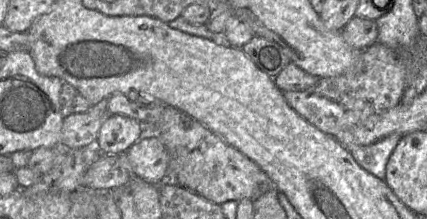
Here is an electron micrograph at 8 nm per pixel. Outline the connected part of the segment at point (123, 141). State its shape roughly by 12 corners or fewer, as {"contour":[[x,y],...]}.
{"contour":[[108,114],[94,145],[119,154],[135,144],[138,121]]}

